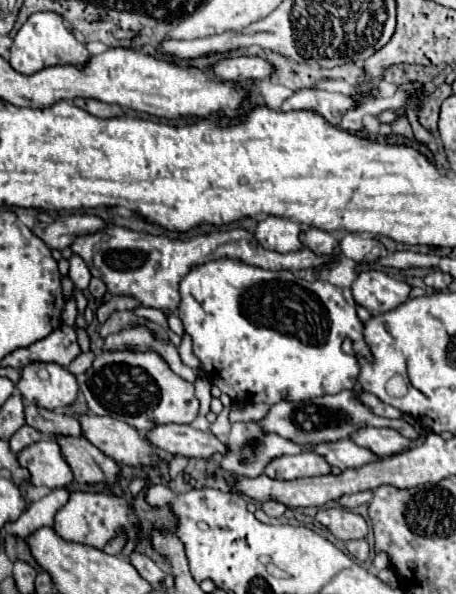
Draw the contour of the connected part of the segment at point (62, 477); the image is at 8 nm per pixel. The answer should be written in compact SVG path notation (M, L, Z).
M53 439L25 447L17 455L17 461L23 469L29 471L29 483L35 487L45 485L57 489L67 487L73 481L71 467L61 457L59 445Z

